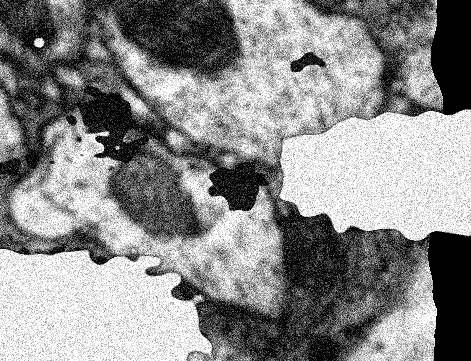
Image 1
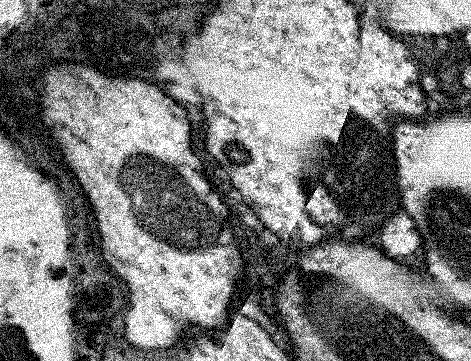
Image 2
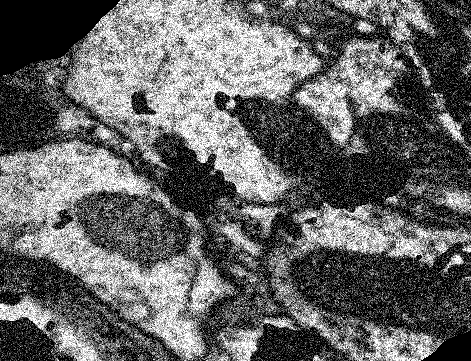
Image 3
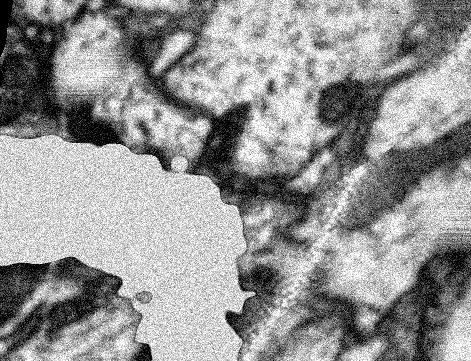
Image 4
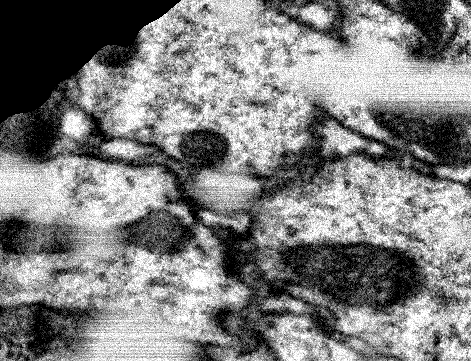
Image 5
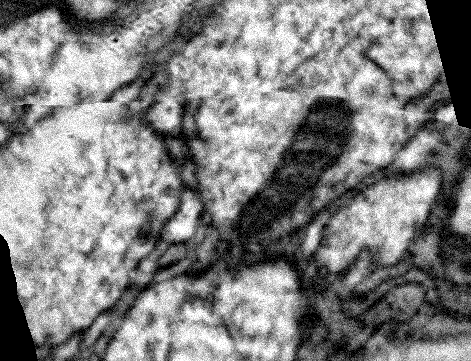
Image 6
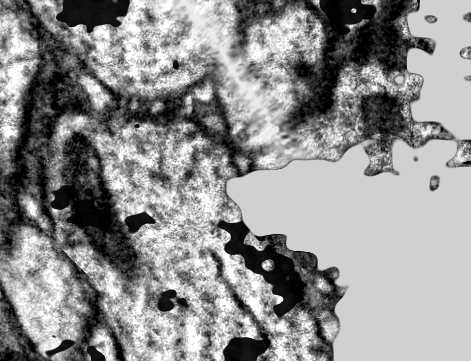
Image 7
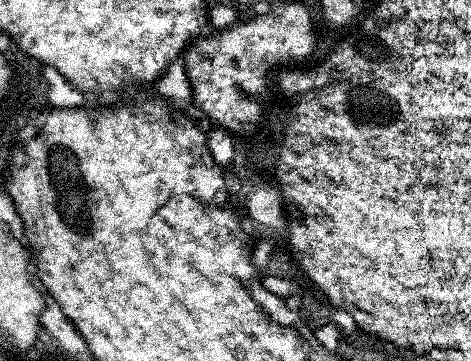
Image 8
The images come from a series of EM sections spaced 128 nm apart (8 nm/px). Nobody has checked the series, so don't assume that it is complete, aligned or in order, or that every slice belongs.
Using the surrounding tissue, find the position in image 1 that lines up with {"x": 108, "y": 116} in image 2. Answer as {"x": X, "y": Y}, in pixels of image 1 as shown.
{"x": 259, "y": 279}

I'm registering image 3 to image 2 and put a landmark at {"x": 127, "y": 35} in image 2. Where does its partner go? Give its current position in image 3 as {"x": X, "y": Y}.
{"x": 43, "y": 109}

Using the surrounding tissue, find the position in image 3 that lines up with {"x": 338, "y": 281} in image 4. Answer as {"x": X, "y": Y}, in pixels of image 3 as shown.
{"x": 174, "y": 290}

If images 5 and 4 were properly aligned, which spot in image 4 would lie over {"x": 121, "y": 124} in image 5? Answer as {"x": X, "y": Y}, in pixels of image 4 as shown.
{"x": 417, "y": 25}

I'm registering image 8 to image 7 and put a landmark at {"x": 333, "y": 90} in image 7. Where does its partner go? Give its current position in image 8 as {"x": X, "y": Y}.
{"x": 337, "y": 101}

